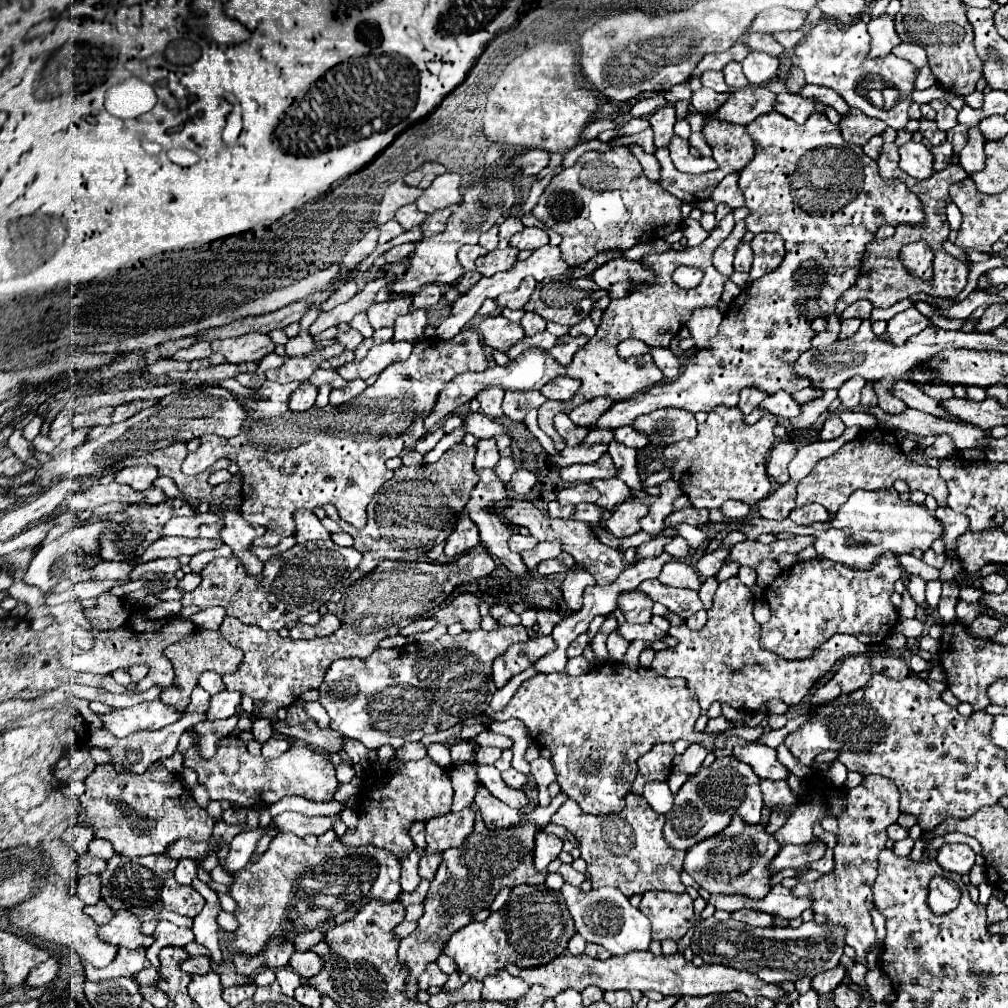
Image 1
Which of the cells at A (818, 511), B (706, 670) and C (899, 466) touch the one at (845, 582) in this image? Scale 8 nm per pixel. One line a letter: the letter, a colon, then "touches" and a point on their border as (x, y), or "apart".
A: apart
B: touches (816, 647)
C: apart

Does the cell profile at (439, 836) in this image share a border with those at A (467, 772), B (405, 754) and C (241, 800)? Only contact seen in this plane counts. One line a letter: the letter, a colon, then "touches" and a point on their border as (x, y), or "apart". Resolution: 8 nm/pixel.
A: touches (460, 811)
B: apart
C: apart

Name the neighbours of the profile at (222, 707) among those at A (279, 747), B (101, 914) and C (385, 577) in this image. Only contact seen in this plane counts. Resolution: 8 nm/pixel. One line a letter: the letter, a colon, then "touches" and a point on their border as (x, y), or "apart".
A: apart
B: apart
C: touches (234, 690)

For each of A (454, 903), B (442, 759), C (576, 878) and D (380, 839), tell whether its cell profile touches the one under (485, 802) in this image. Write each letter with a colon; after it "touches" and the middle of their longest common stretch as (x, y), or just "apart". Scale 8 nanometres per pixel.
A: touches (510, 825)
B: apart
C: apart
D: apart

